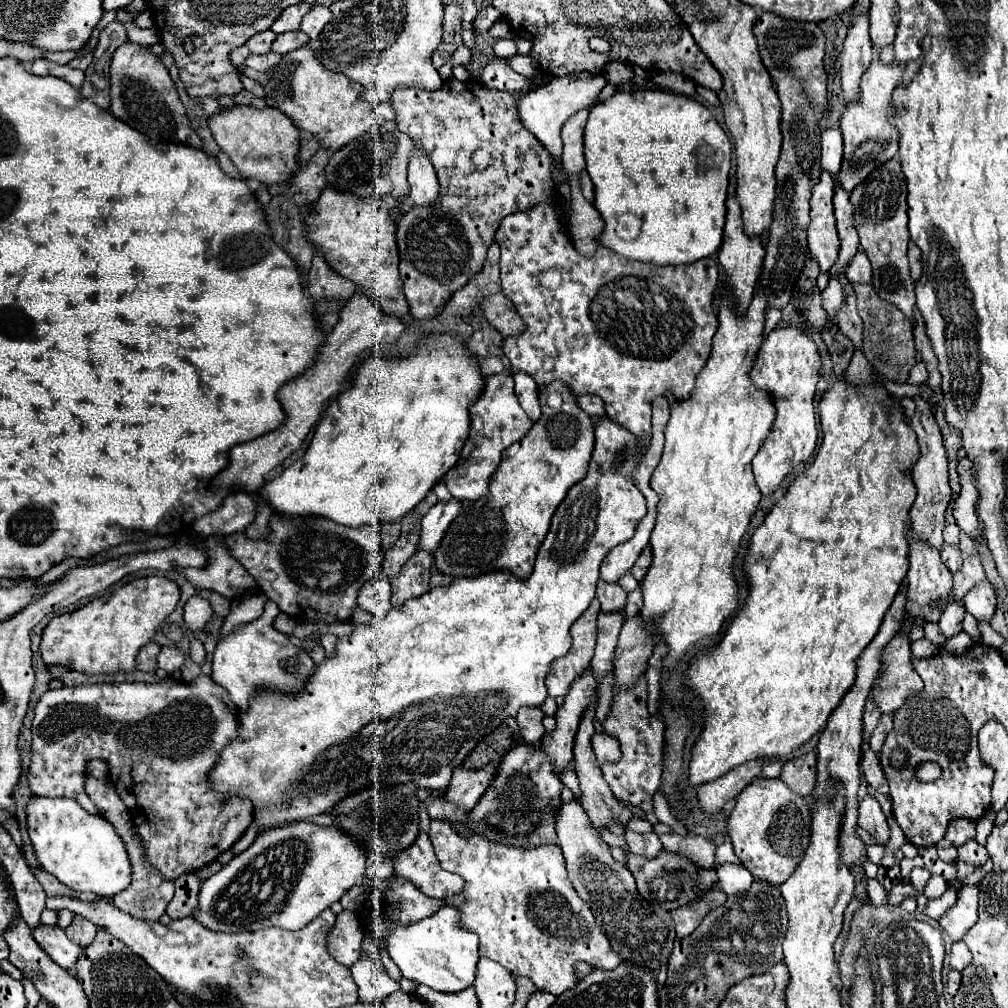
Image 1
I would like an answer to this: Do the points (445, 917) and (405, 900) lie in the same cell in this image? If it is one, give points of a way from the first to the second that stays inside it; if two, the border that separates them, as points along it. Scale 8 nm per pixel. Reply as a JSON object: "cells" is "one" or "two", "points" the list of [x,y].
{"cells":"two","points":[[403,977],[388,952],[390,932],[395,927],[410,927],[410,924],[417,924],[419,921],[433,916],[440,908],[446,905]]}

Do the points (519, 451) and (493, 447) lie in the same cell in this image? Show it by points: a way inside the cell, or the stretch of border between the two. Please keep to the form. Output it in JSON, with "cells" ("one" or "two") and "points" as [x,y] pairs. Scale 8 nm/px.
{"cells":"two","points":[[471,502],[479,500],[489,492],[490,476],[494,475],[496,468],[500,465],[502,452],[514,442],[521,440],[530,431],[533,423]]}

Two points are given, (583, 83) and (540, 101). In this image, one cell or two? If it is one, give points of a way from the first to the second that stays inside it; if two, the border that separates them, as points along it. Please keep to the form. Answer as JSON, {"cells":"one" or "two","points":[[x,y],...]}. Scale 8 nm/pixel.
{"cells":"one","points":[[566,95]]}

